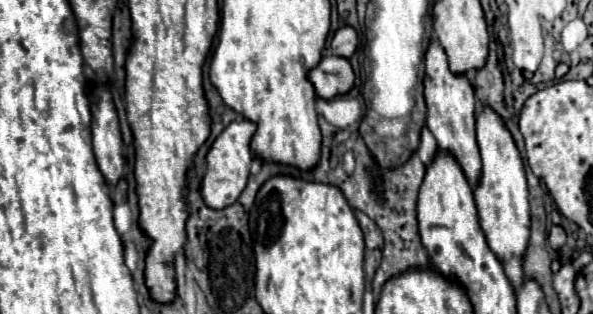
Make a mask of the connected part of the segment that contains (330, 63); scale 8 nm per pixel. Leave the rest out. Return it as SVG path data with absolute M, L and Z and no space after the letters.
M329 55L329 57L323 57L321 63L309 71L309 81L313 83L321 99L333 99L353 89L355 73L347 59Z

